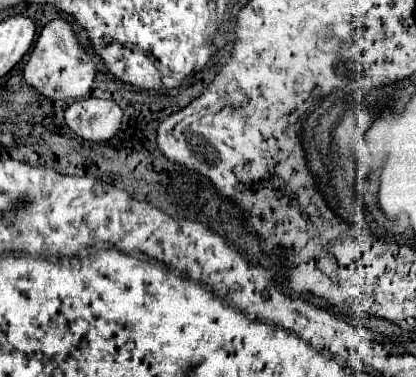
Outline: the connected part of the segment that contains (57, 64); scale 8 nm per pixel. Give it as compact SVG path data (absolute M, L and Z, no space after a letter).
M56 18L42 28L36 46L30 54L30 60L24 66L22 76L34 90L38 90L48 100L66 100L66 98L88 96L94 82L94 74L96 74L96 66L86 54L86 50L78 44L72 26L62 18Z

